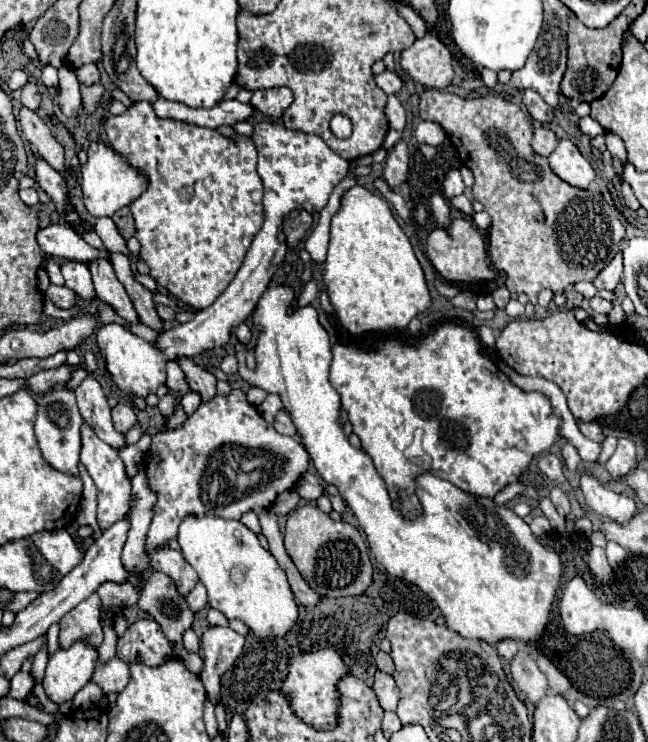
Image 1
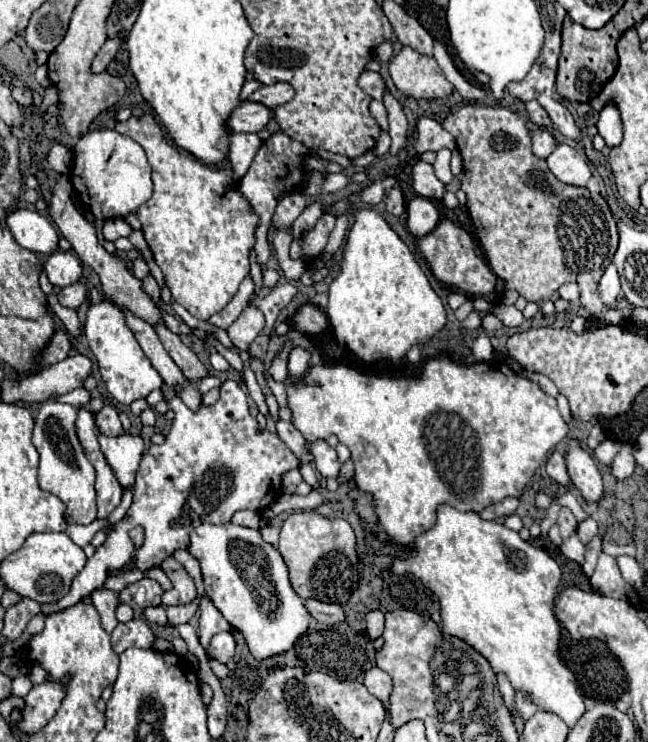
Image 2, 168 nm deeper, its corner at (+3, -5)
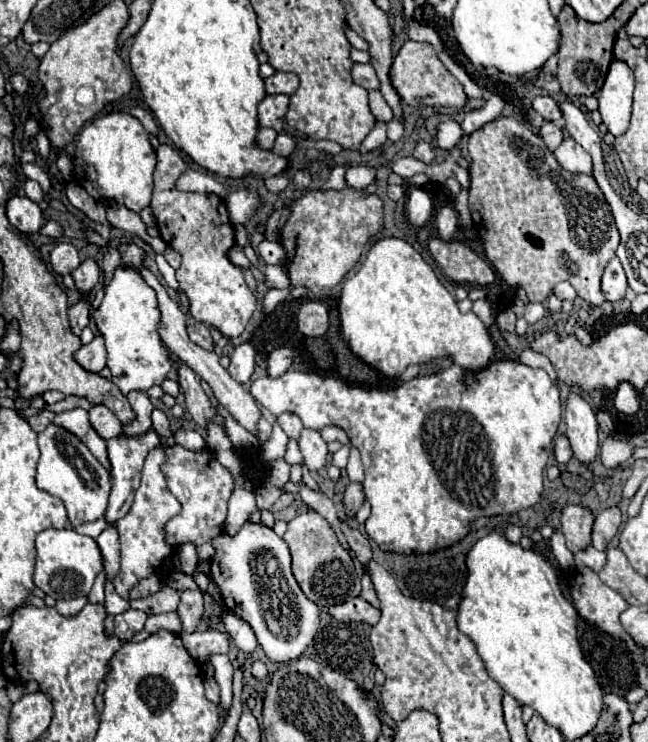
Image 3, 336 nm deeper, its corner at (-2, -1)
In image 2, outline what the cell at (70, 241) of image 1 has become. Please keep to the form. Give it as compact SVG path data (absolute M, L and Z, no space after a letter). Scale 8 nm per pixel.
M14 209L8 219L8 229L20 247L30 249L34 253L50 255L58 247L58 233L50 219L42 217L32 209Z

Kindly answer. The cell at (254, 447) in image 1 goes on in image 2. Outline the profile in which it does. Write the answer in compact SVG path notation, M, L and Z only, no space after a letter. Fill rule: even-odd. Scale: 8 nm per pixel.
M226 379L220 385L220 399L214 407L190 411L176 395L168 399L168 407L176 413L172 429L162 445L150 445L144 453L134 487L136 497L126 517L114 525L106 543L88 559L70 593L54 605L42 605L42 613L48 615L76 605L104 585L108 571L122 569L130 559L134 559L136 569L160 565L174 551L186 549L190 545L190 531L204 521L222 525L230 521L234 511L266 509L280 493L280 475L298 467L298 459L278 435L258 429L256 419L248 413L246 395L234 379ZM136 525L142 525L146 531L140 549L134 549L128 537L128 531Z

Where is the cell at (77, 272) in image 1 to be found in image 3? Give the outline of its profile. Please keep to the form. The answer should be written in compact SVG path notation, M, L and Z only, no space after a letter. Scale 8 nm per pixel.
M57 243L51 251L51 267L59 275L69 275L81 265L79 251L71 243Z

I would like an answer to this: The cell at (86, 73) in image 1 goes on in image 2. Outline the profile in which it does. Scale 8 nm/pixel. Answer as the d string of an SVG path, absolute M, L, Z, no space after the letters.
M118 37L108 39L108 41L102 45L102 49L98 51L98 55L96 55L94 63L92 63L92 73L102 73L102 71L106 71L106 67L116 59L116 55L118 55L118 51L122 49L124 41L126 41L126 37L122 37L122 39L118 39Z

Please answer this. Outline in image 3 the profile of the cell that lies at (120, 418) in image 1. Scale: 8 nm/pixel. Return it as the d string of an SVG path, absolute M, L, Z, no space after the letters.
M95 405L89 411L89 421L93 425L93 429L103 437L103 439L111 439L111 437L119 437L121 435L121 421L105 407L105 405Z

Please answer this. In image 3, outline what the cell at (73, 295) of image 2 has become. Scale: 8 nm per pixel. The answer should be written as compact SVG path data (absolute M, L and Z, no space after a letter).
M87 259L71 273L71 277L79 293L89 293L99 281L99 265L93 259Z

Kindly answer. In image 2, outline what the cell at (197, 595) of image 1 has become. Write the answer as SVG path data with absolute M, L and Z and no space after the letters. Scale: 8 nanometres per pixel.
M198 597L194 603L190 603L190 605L168 607L168 623L170 623L170 625L182 625L182 623L188 623L188 621L194 617L198 605L200 605L200 597Z

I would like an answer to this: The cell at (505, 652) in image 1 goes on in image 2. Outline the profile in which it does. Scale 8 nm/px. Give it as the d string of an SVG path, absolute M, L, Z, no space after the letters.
M498 673L498 689L502 693L502 701L508 707L508 711L514 715L516 711L516 701L514 701L514 689L510 685L510 681L506 681L506 677L502 677L502 673Z

